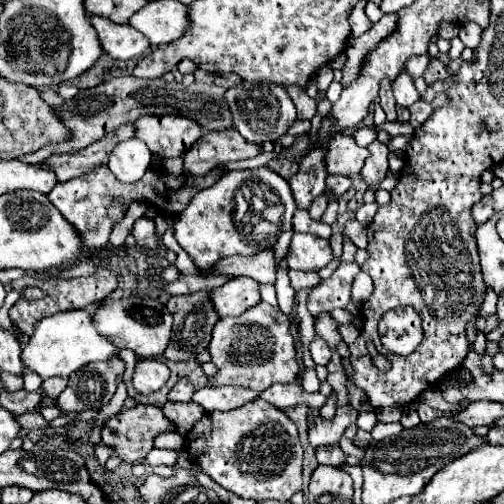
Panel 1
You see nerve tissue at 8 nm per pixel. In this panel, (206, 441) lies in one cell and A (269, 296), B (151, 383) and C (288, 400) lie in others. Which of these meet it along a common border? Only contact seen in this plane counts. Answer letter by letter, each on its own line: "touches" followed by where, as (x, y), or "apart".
A: apart
B: apart
C: touches (271, 405)

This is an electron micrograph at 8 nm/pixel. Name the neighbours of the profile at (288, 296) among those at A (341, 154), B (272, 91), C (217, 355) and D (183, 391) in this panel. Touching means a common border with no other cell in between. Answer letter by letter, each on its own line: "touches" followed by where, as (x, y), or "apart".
A: apart
B: apart
C: touches (289, 321)
D: apart

